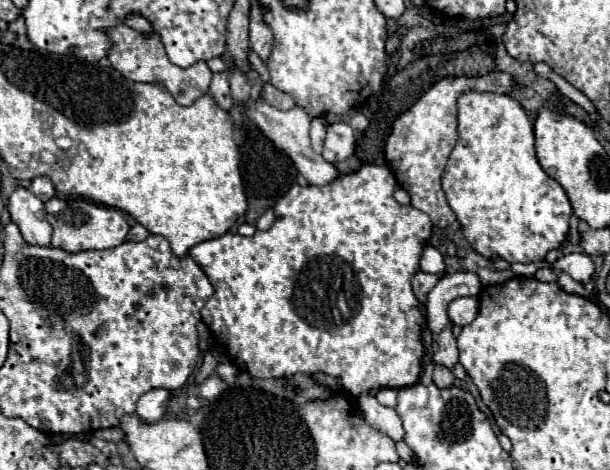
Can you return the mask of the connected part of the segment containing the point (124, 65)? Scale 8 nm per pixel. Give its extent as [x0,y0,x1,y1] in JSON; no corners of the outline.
[108,25,212,105]

